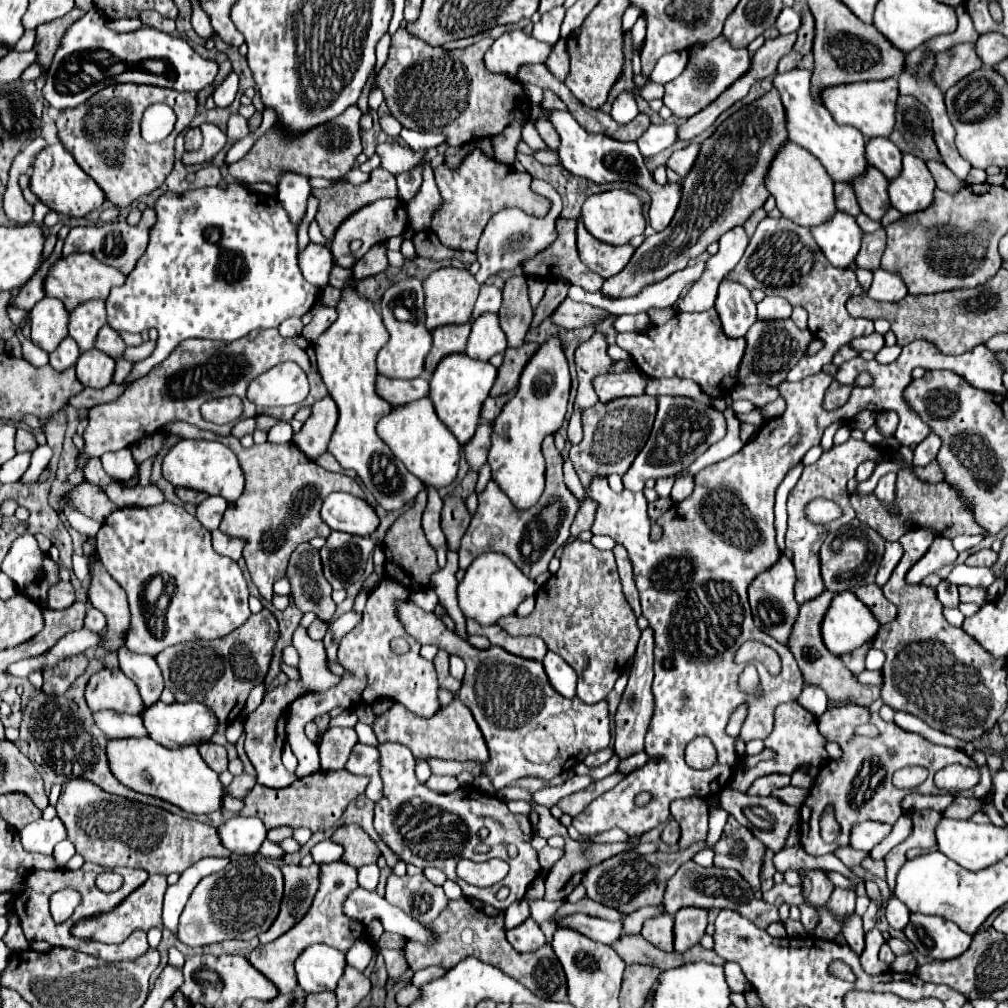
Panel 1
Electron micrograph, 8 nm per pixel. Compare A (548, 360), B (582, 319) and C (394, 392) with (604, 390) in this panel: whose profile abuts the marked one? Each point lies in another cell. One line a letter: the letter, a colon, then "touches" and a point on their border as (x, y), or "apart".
A: apart
B: apart
C: apart

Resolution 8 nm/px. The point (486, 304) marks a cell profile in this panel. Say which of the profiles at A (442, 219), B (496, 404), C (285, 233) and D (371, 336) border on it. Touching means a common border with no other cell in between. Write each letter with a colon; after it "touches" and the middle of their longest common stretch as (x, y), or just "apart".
A: apart
B: apart
C: apart
D: apart

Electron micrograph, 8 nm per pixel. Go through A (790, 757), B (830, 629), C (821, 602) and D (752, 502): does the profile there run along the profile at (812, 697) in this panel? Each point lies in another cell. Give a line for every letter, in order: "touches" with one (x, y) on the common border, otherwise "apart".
A: touches (806, 709)
B: apart
C: touches (820, 688)
D: touches (800, 693)

